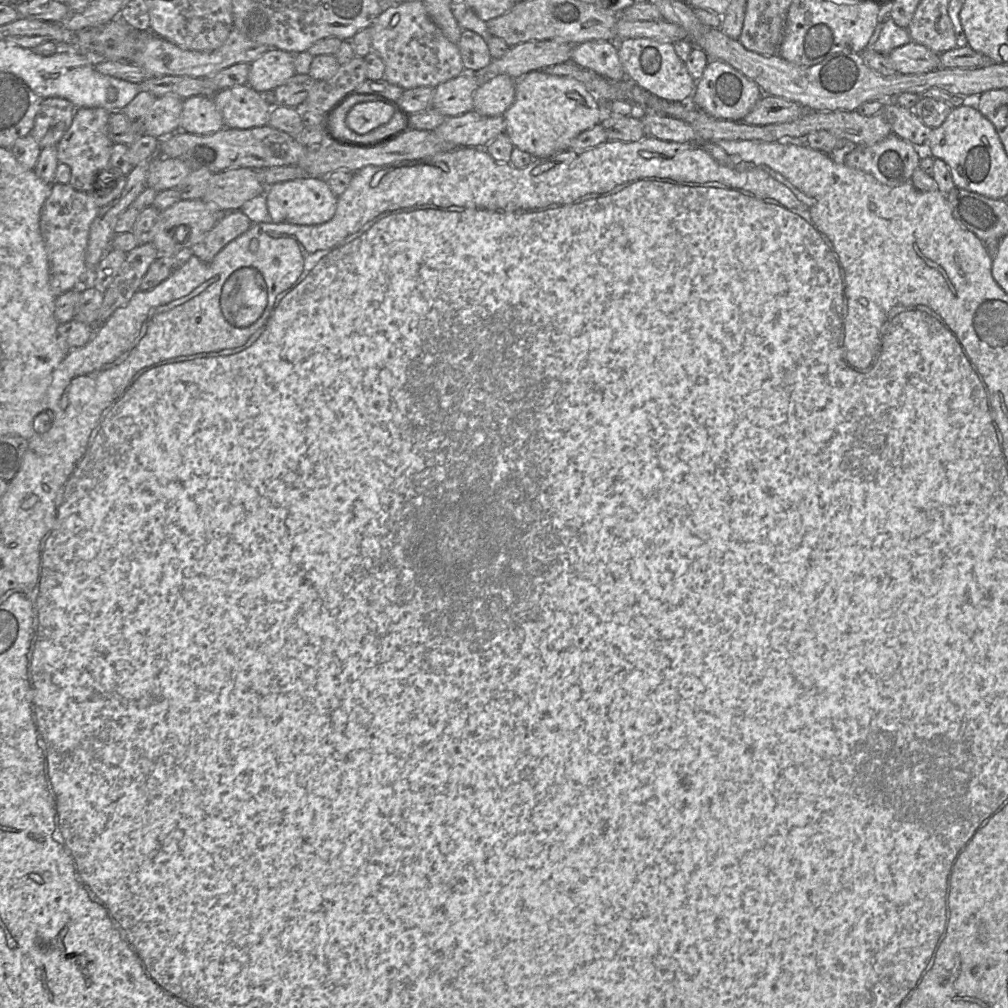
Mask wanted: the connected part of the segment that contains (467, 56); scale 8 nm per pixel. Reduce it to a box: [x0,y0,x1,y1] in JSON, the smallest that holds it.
[457,30,492,73]

